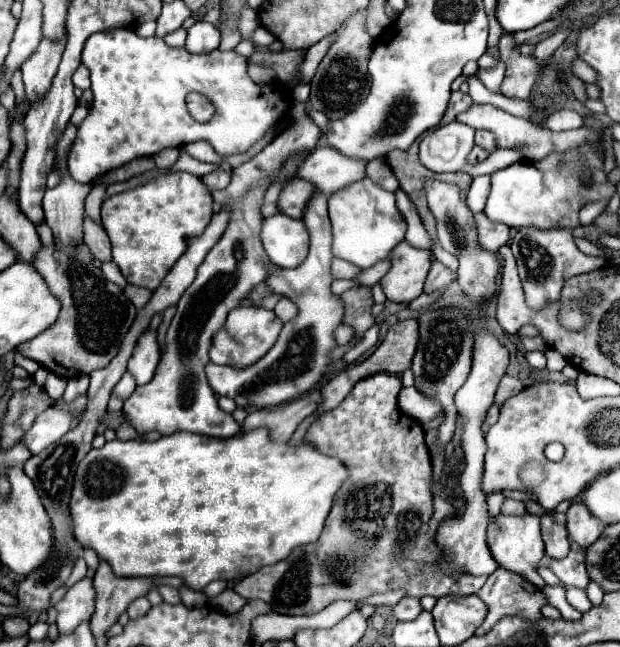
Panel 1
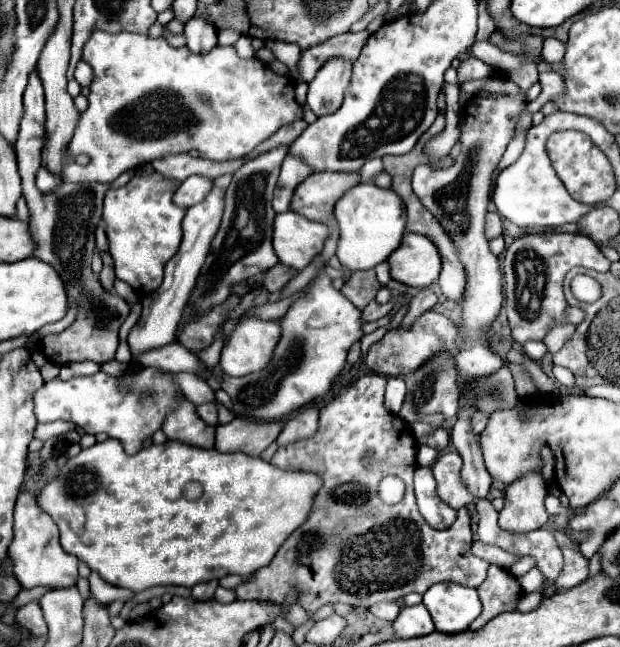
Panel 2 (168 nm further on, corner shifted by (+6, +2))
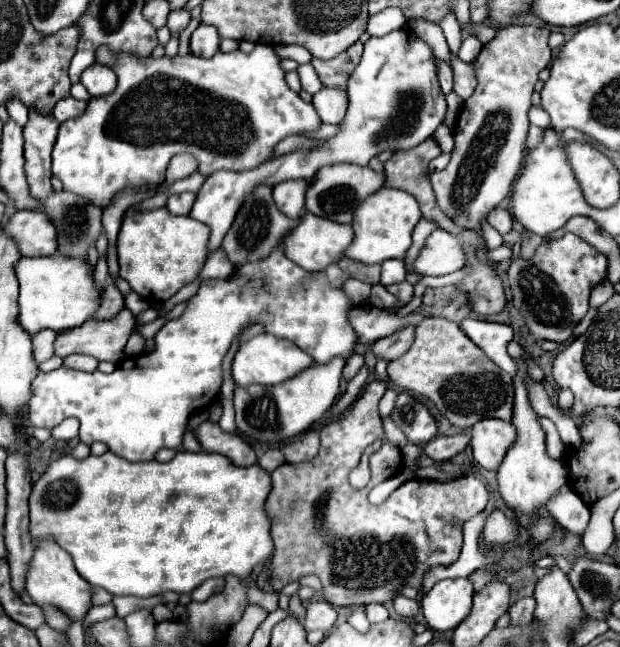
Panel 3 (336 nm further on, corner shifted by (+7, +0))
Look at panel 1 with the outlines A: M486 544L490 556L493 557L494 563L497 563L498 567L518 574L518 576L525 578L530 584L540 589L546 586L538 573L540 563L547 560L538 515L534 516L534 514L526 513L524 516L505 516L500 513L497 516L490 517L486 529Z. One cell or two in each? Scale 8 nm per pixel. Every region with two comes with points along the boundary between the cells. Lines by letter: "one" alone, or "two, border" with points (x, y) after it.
A: one

